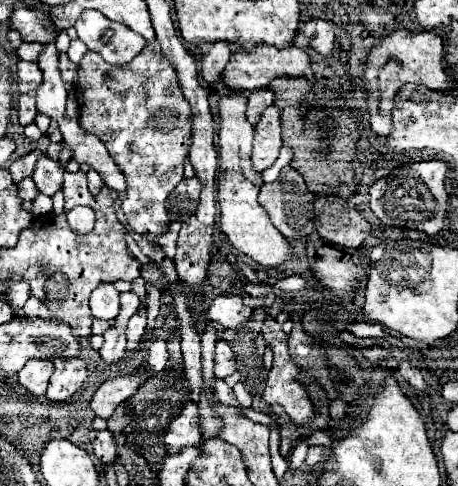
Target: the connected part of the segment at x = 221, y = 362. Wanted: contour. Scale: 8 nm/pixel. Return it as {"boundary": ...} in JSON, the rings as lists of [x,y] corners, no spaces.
{"boundary":[[[217,340],[215,344],[215,376],[217,378],[227,378],[229,374],[233,374],[235,368],[235,358],[233,358],[233,350],[229,348],[229,344],[225,340]]]}

